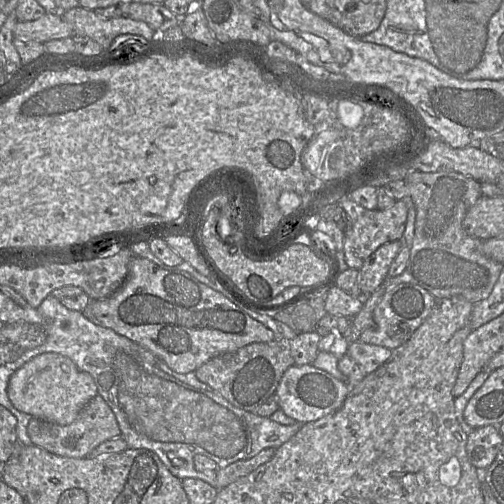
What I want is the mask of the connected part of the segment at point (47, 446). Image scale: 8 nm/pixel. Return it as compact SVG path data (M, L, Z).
M99 395L89 401L71 424L58 425L38 418L32 418L27 426L27 432L33 445L56 455L72 458L88 457L99 444L121 435L112 409Z

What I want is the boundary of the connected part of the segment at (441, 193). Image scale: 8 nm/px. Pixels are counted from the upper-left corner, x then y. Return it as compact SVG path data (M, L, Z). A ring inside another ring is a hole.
M410 171L404 178L416 209L415 234L410 257L402 274L387 277L369 296L364 296L361 311L351 318L351 324L342 335L348 344L359 340L360 334L371 326L374 309L386 291L401 283L412 283L427 290L435 299L462 296L472 304L488 297L503 263L488 258L482 252L483 240L466 233L463 220L468 210L481 198L480 182L453 171L424 173Z

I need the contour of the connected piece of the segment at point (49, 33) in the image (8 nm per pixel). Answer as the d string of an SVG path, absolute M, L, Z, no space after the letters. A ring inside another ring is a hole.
M49 12L32 21L18 21L14 27L13 34L14 38L33 40L41 43L74 37L73 29L63 20L59 12Z

